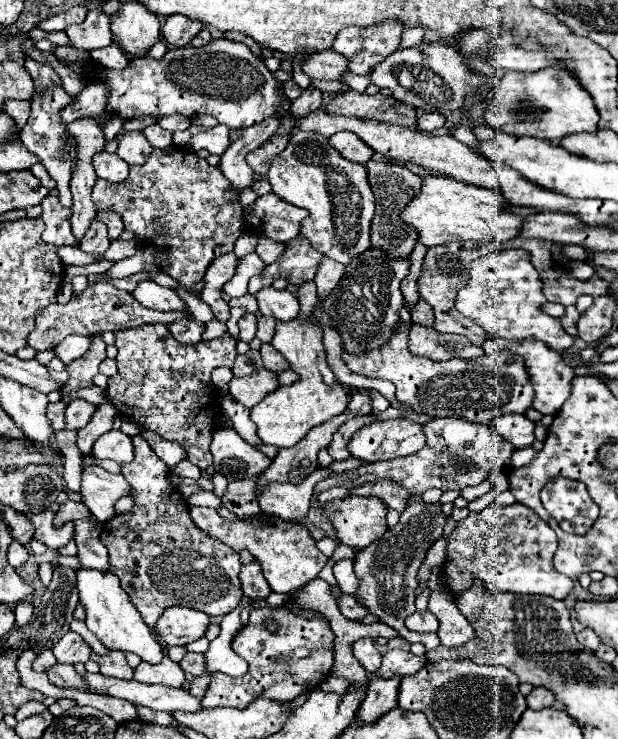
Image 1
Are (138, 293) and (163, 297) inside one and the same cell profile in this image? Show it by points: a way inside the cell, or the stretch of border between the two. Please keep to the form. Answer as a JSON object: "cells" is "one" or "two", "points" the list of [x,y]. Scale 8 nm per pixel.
{"cells":"one","points":[[151,295]]}

